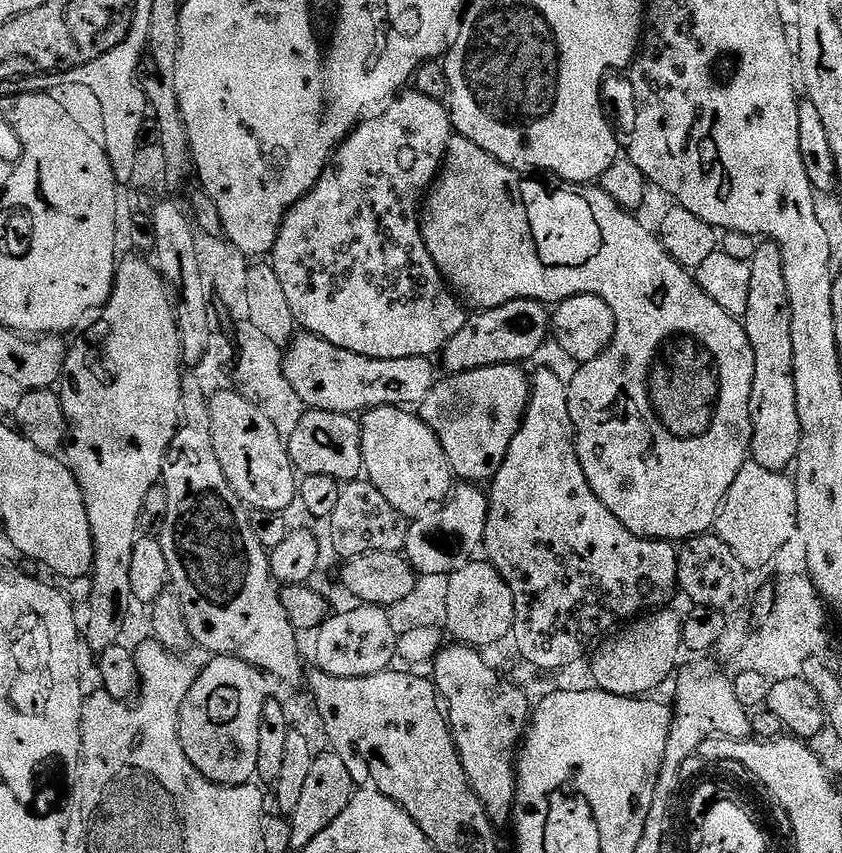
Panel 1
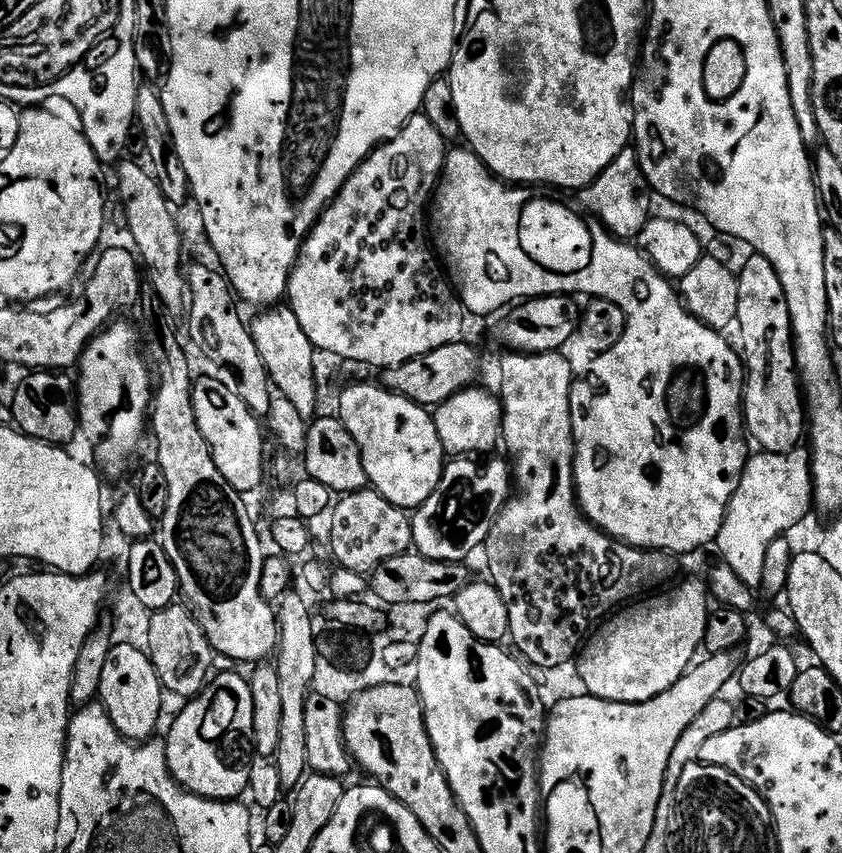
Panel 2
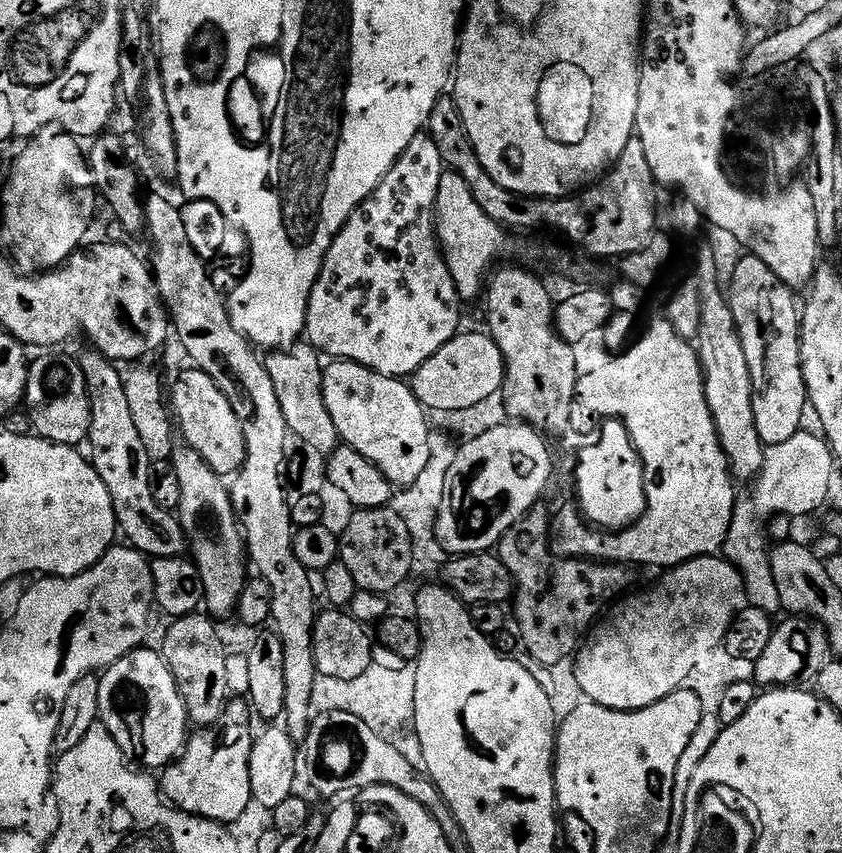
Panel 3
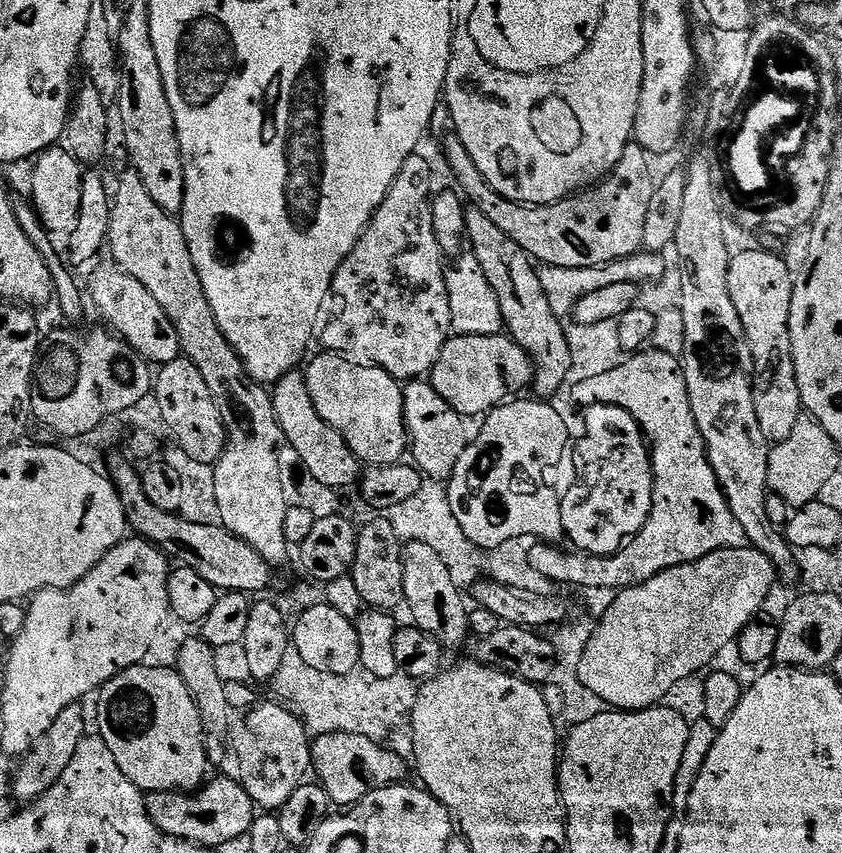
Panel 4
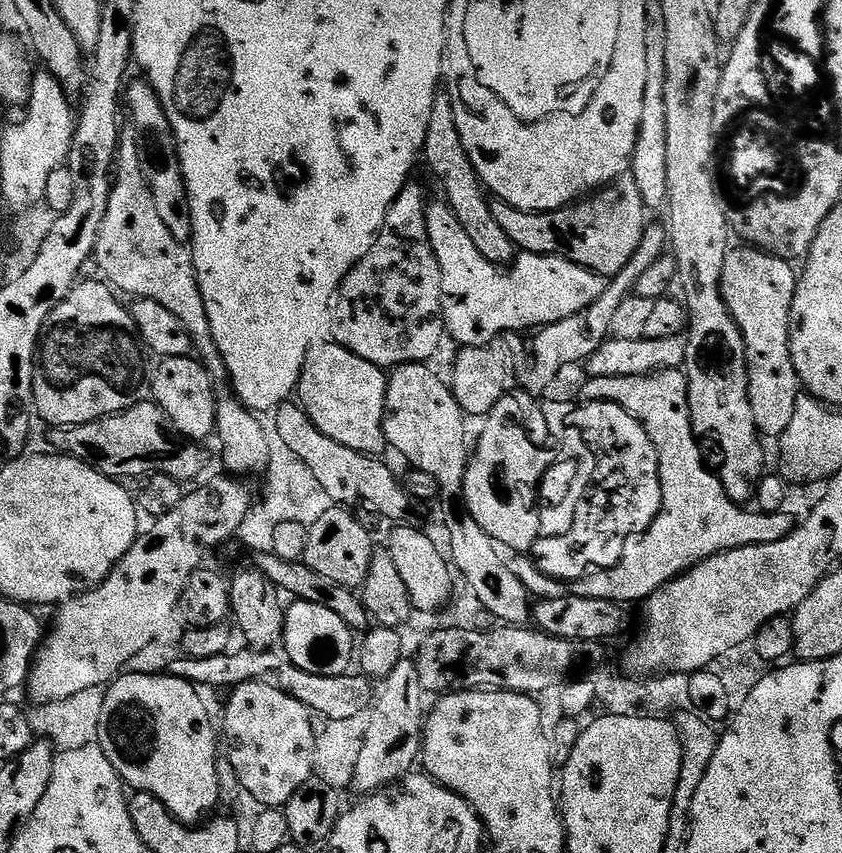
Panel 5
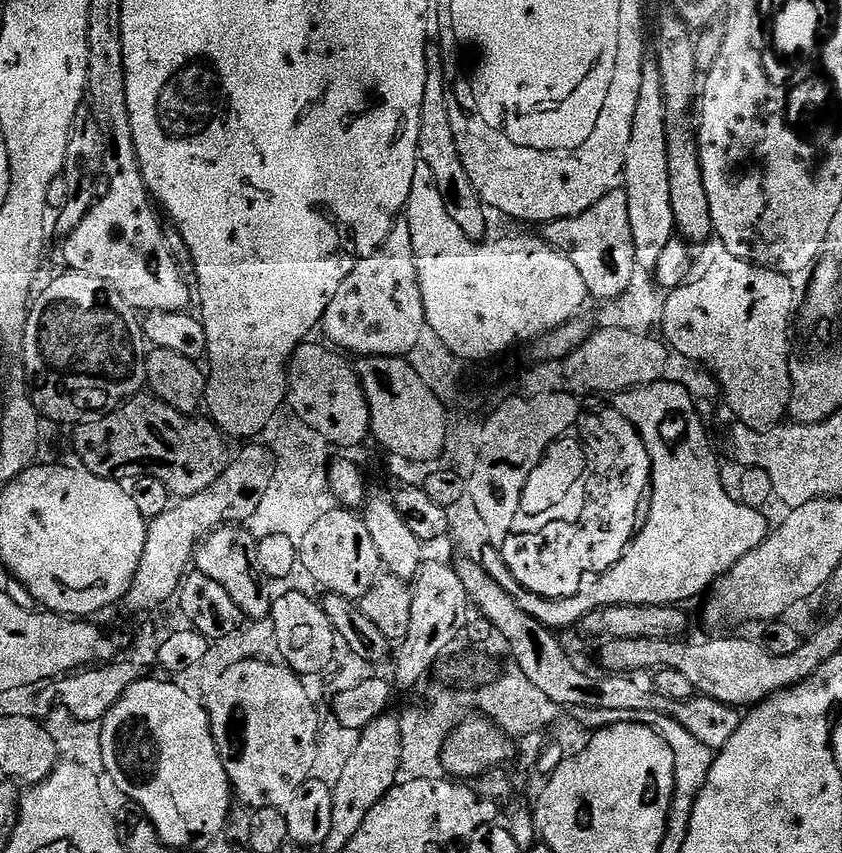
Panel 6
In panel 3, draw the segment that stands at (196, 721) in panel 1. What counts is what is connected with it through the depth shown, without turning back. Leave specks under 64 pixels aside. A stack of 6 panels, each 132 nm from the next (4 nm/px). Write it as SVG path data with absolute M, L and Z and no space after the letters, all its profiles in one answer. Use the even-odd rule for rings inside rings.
M233 699L231 703L224 709L222 723L219 725L220 733L212 732L216 730L196 730L189 735L188 742L184 746L184 752L181 754L179 760L175 764L168 765L163 769L162 775L159 777L158 787L167 803L171 807L181 811L188 812L191 816L200 816L203 820L212 820L215 824L223 824L225 826L232 826L235 820L240 820L248 812L248 807L253 807L254 801L252 799L252 791L250 790L250 754L252 753L252 741L254 739L254 732L248 729L248 716L250 717L250 704L247 699L241 700Z

